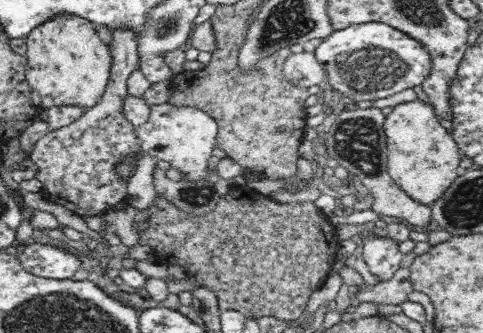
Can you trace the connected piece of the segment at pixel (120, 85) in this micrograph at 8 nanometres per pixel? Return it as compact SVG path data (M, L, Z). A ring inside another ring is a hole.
M126 23L112 28L107 48L112 66L99 103L88 108L72 124L48 131L33 142L29 150L30 160L38 167L34 177L42 182L43 197L82 218L102 214L112 204L125 202L126 184L116 180L115 164L134 151L142 151L140 141L132 133L132 124L121 113L122 102L129 94L128 75L139 63L135 32Z

